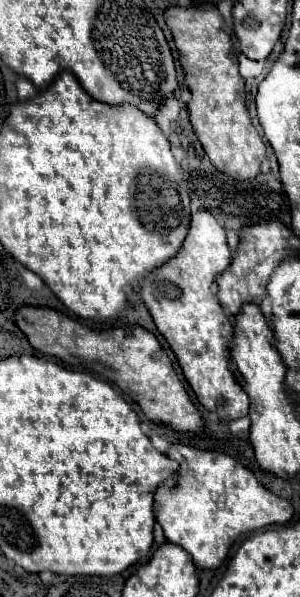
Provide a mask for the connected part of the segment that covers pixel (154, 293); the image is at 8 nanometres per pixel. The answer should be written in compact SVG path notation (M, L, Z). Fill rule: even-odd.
M198 211L192 215L190 231L180 255L170 259L166 267L160 267L148 275L142 283L140 295L158 331L176 353L184 377L198 401L208 411L216 411L222 419L240 419L248 415L250 397L230 371L230 345L234 329L216 297L216 277L228 269L230 261L224 227L212 213Z

